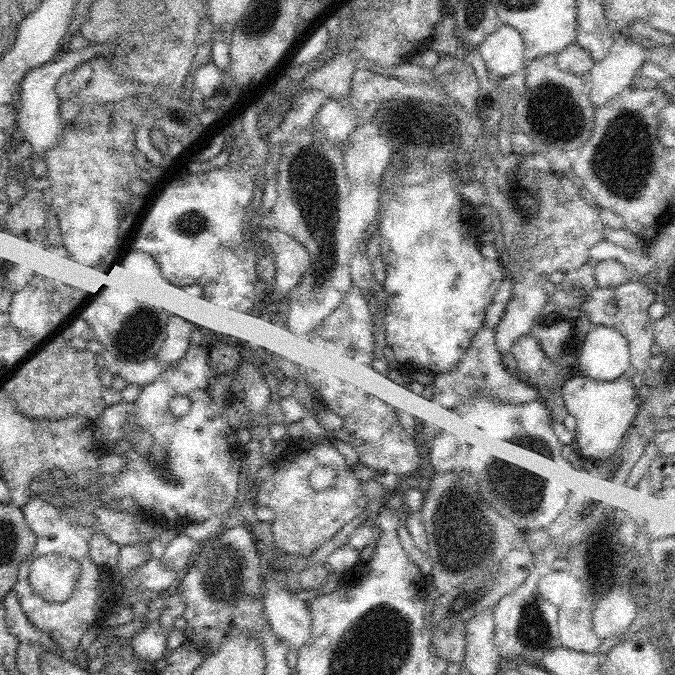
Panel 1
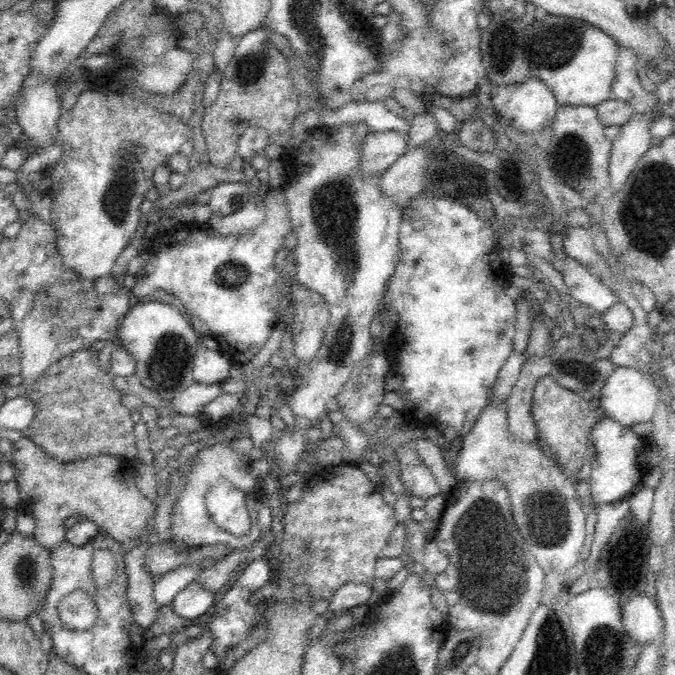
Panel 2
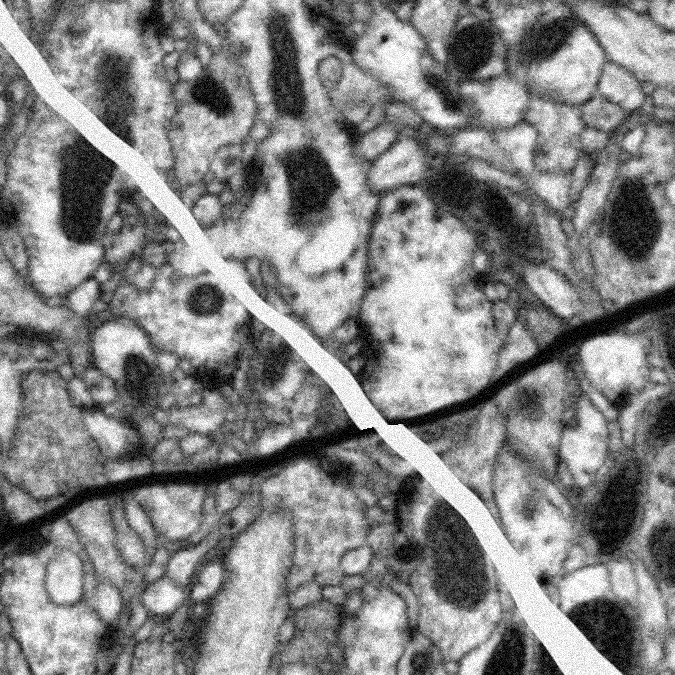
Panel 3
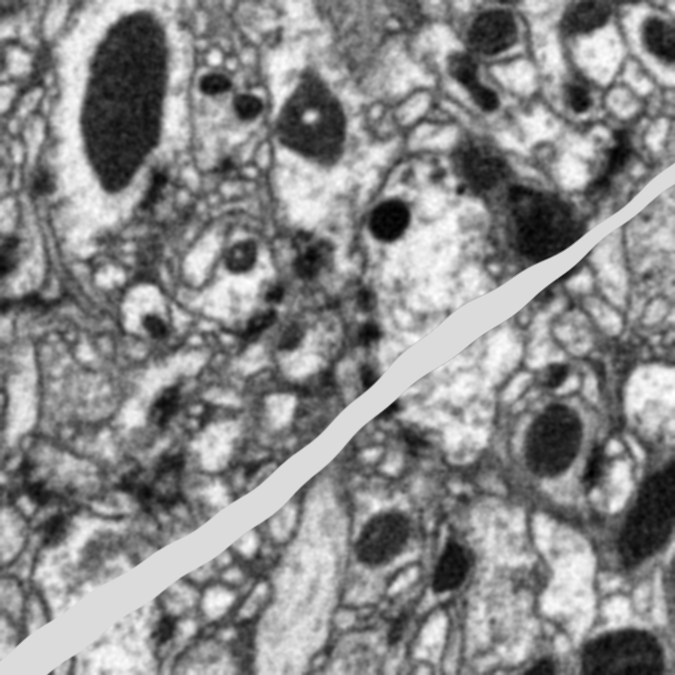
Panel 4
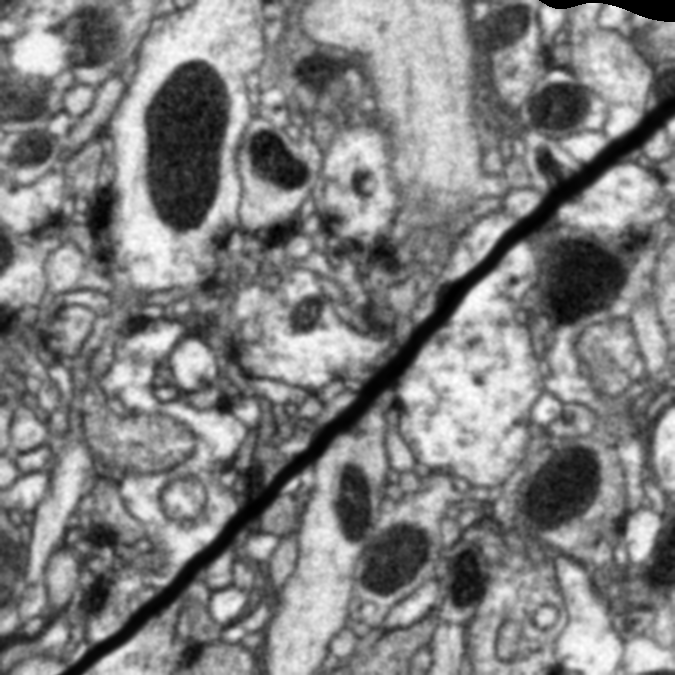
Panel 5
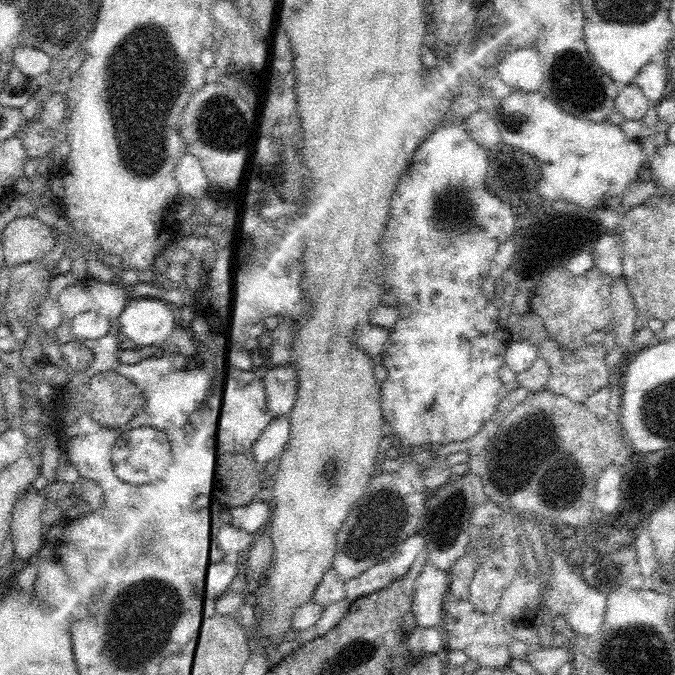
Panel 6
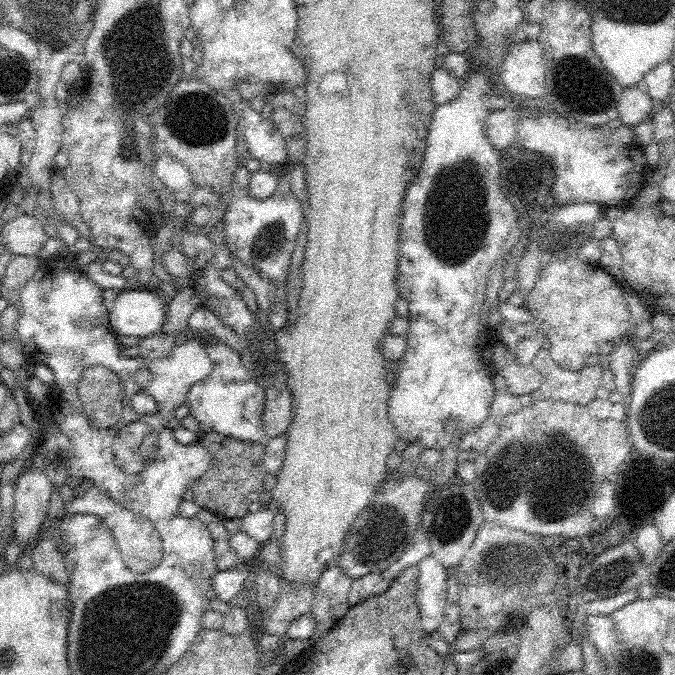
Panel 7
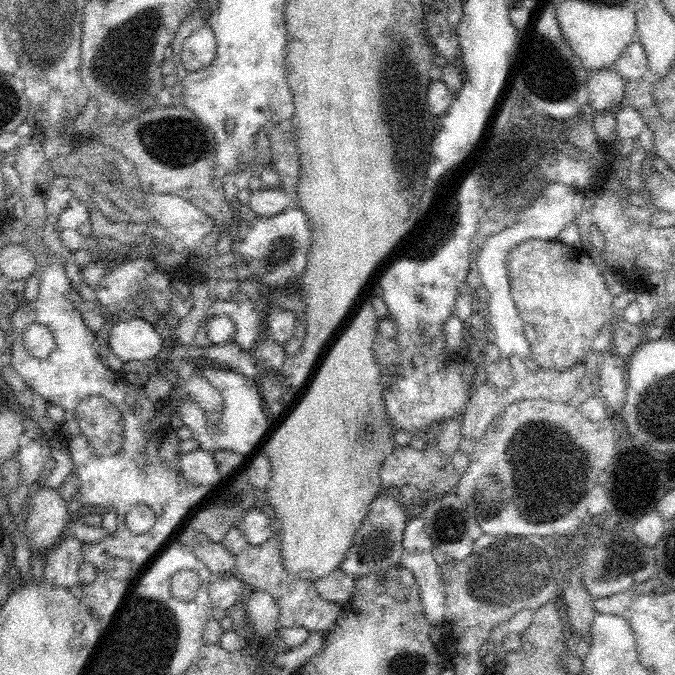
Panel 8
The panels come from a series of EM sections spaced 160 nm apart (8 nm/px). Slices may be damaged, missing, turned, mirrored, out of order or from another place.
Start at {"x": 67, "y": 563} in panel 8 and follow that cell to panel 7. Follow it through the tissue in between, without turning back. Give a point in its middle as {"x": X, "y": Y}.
{"x": 48, "y": 561}

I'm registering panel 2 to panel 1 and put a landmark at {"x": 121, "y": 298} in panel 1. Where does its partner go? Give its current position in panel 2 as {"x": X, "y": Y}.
{"x": 156, "y": 332}

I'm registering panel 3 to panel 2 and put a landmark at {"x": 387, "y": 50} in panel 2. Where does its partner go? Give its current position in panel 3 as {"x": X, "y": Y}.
{"x": 356, "y": 56}

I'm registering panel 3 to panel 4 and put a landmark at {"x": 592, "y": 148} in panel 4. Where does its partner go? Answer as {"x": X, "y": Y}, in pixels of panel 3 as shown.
{"x": 575, "y": 162}

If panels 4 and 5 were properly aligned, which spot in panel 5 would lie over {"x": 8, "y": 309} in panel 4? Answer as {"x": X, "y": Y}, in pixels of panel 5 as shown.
{"x": 60, "y": 358}

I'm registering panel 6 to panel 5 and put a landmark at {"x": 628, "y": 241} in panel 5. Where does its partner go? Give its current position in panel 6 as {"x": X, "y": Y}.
{"x": 600, "y": 199}

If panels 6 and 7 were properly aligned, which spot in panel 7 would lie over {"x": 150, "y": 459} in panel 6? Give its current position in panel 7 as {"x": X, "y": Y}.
{"x": 147, "y": 453}

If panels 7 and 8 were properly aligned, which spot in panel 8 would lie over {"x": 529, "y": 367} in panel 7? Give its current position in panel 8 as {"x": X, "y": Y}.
{"x": 513, "y": 364}

